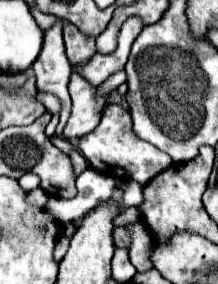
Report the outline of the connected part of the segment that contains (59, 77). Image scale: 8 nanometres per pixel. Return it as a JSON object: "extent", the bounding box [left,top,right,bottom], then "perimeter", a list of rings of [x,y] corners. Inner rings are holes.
{"extent":[33,20,71,134],"perimeter":[[[59,20],[49,30],[45,30],[41,54],[33,62],[33,70],[37,74],[37,90],[55,94],[63,104],[59,126],[57,126],[55,134],[63,132],[63,126],[65,126],[65,122],[69,118],[69,110],[71,110],[71,98],[67,92],[71,66],[69,66],[69,60],[65,56],[61,28],[63,28],[63,22]]]}

